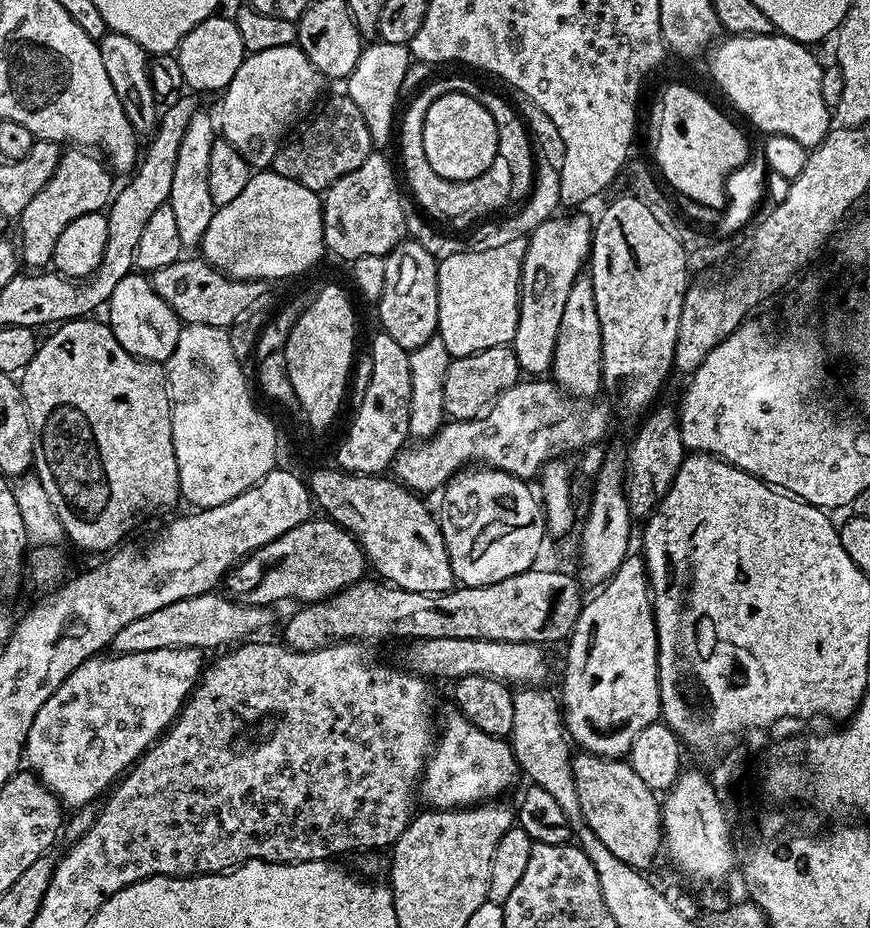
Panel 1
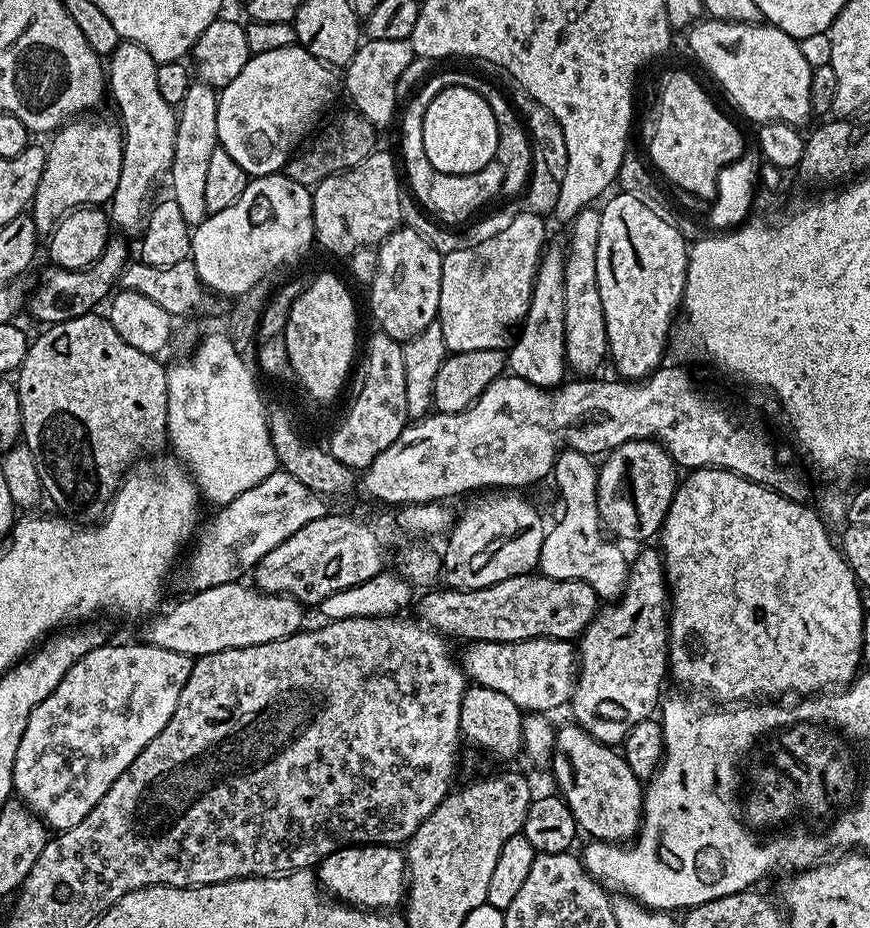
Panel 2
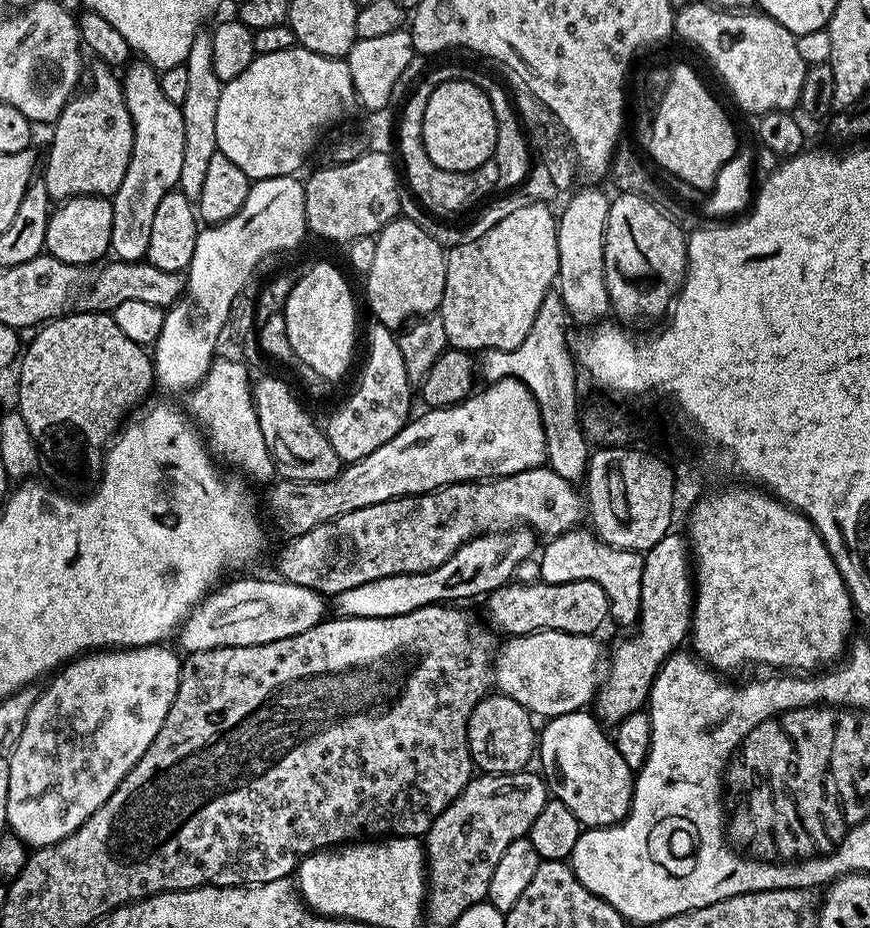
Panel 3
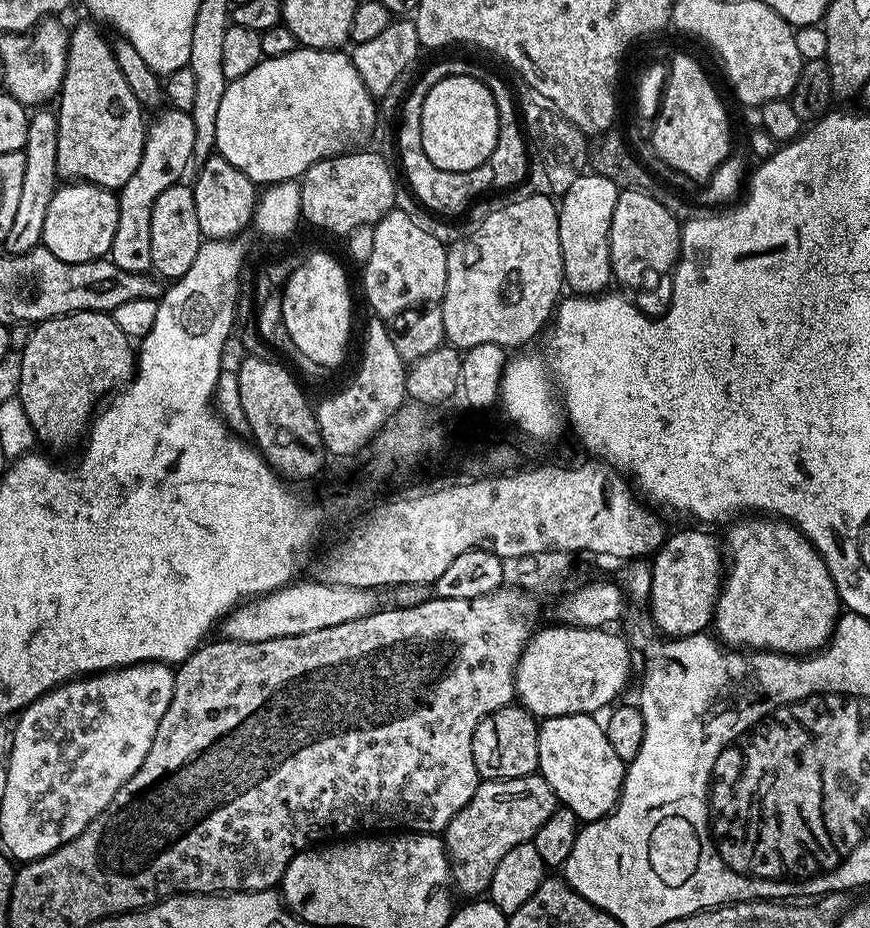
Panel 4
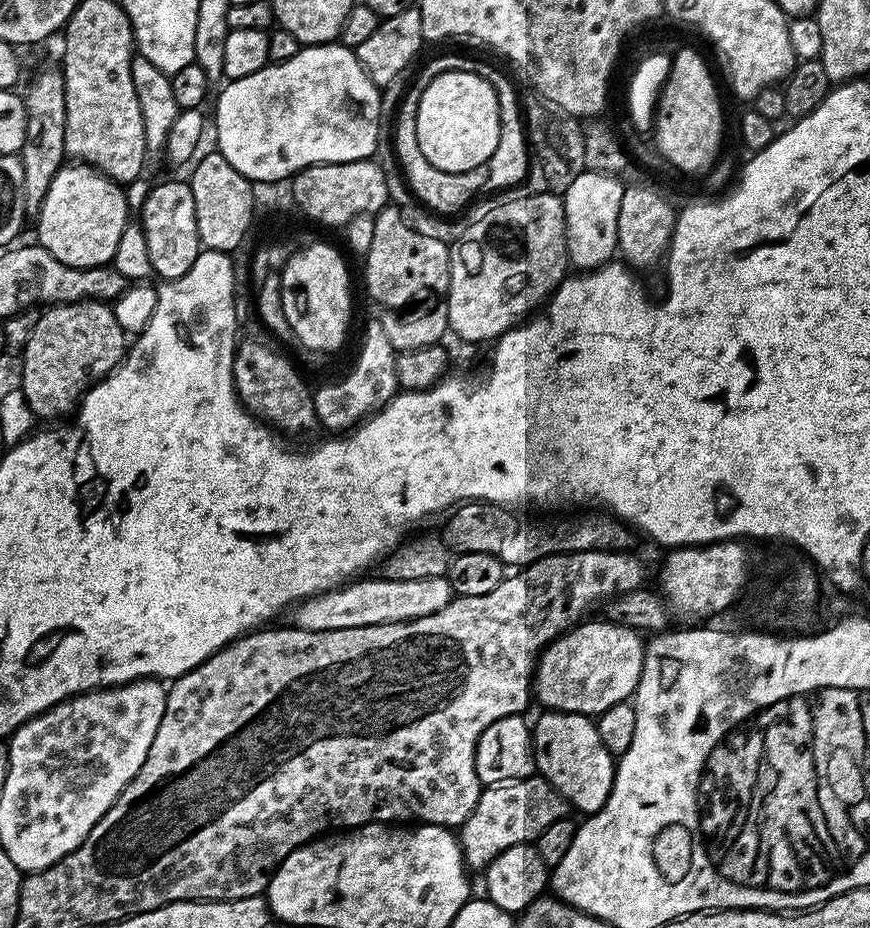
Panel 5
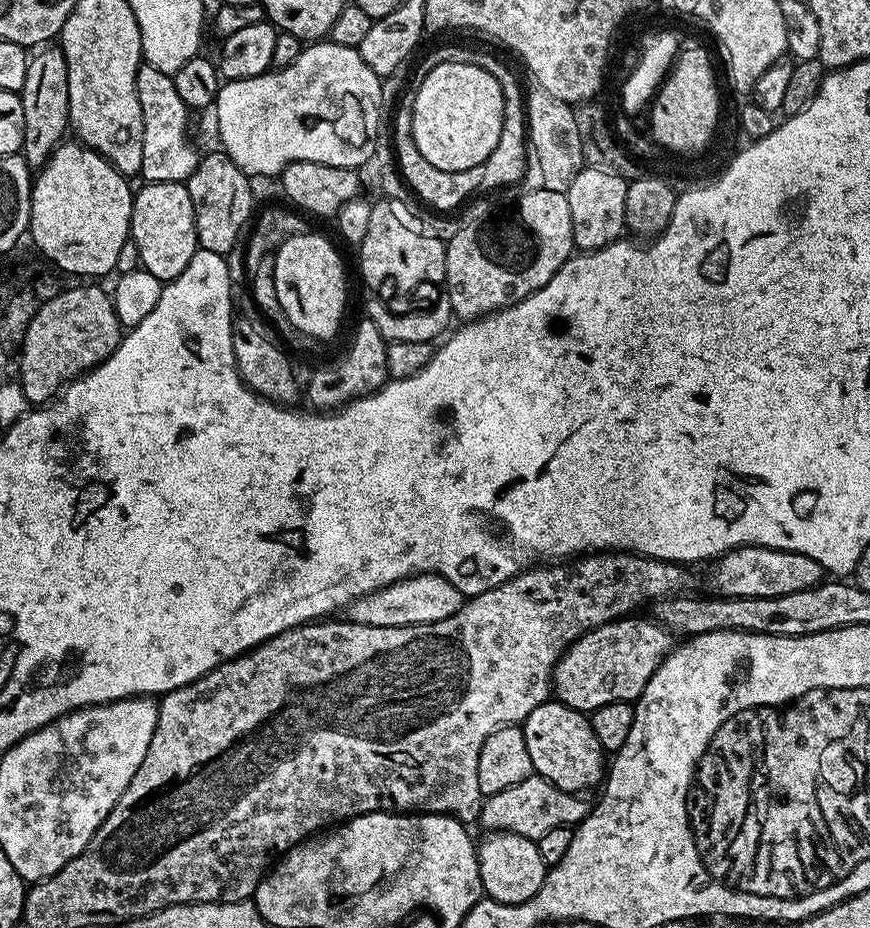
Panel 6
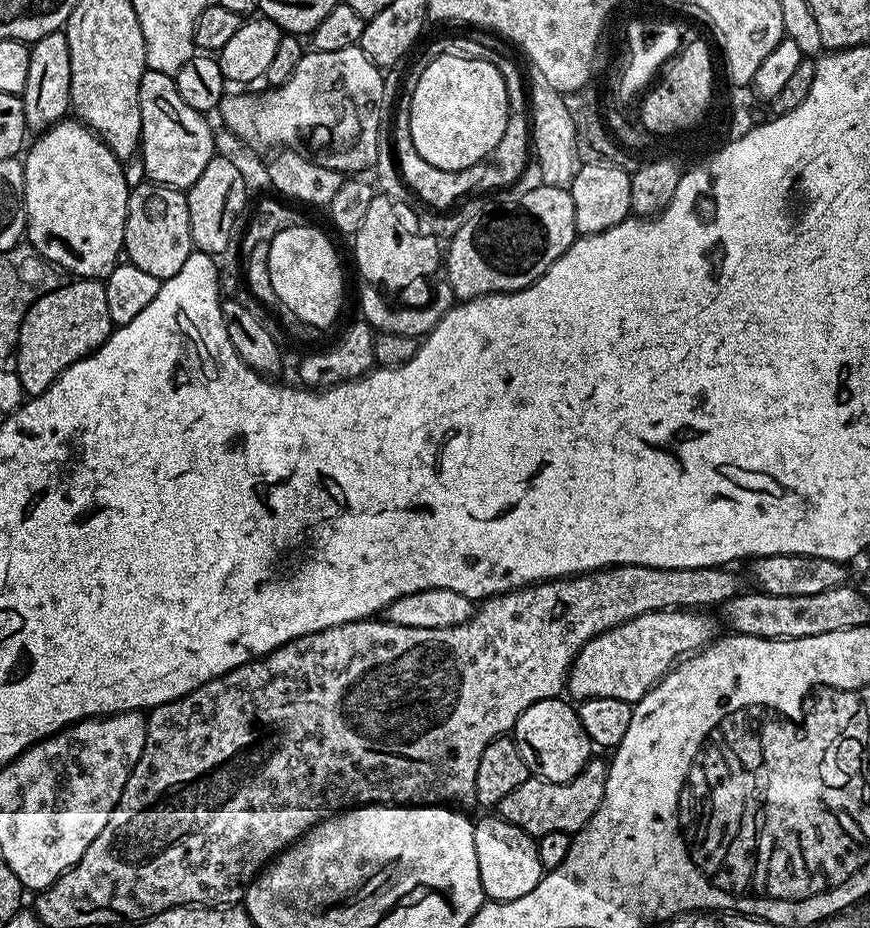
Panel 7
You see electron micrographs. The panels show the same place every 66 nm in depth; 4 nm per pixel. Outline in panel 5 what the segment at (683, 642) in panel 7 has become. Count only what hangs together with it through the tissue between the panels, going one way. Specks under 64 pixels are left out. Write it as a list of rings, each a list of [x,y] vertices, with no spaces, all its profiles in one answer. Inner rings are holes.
[[[607,618],[592,619],[585,619],[575,628],[564,632],[541,652],[534,673],[534,696],[537,701],[540,699],[545,704],[545,709],[554,712],[577,712],[596,718],[601,712],[610,710],[610,706],[631,701],[636,695],[646,647],[641,633],[627,624],[613,624]]]

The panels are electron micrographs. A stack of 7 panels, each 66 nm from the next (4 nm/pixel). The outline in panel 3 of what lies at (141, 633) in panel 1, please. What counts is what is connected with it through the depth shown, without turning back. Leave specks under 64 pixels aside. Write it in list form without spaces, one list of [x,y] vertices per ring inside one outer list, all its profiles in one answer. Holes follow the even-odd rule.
[[[232,580],[210,592],[180,626],[178,641],[185,653],[214,650],[226,646],[262,646],[266,642],[278,642],[278,638],[294,638],[294,634],[303,634],[325,619],[325,597],[306,586],[291,584],[288,580]]]

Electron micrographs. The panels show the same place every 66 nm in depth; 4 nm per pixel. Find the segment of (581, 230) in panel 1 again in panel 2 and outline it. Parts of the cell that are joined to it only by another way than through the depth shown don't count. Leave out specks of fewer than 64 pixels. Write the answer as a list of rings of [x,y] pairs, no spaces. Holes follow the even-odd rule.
[[[545,251],[532,287],[532,297],[524,322],[506,356],[511,375],[539,388],[559,388],[565,383],[568,359],[564,341],[564,262],[563,251]]]

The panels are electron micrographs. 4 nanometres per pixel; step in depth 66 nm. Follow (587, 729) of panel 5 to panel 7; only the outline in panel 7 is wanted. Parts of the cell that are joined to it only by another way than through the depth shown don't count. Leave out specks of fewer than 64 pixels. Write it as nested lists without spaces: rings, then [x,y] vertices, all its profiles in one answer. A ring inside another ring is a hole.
[[[564,698],[534,702],[518,718],[514,739],[529,773],[555,784],[570,782],[594,756],[594,745],[586,730],[582,730],[579,711]]]

